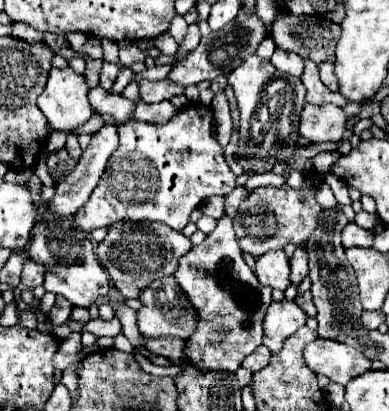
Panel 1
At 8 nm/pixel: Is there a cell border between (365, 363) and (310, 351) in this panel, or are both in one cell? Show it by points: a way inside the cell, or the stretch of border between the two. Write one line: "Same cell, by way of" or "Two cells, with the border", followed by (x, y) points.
Same cell, by way of (337, 358)

